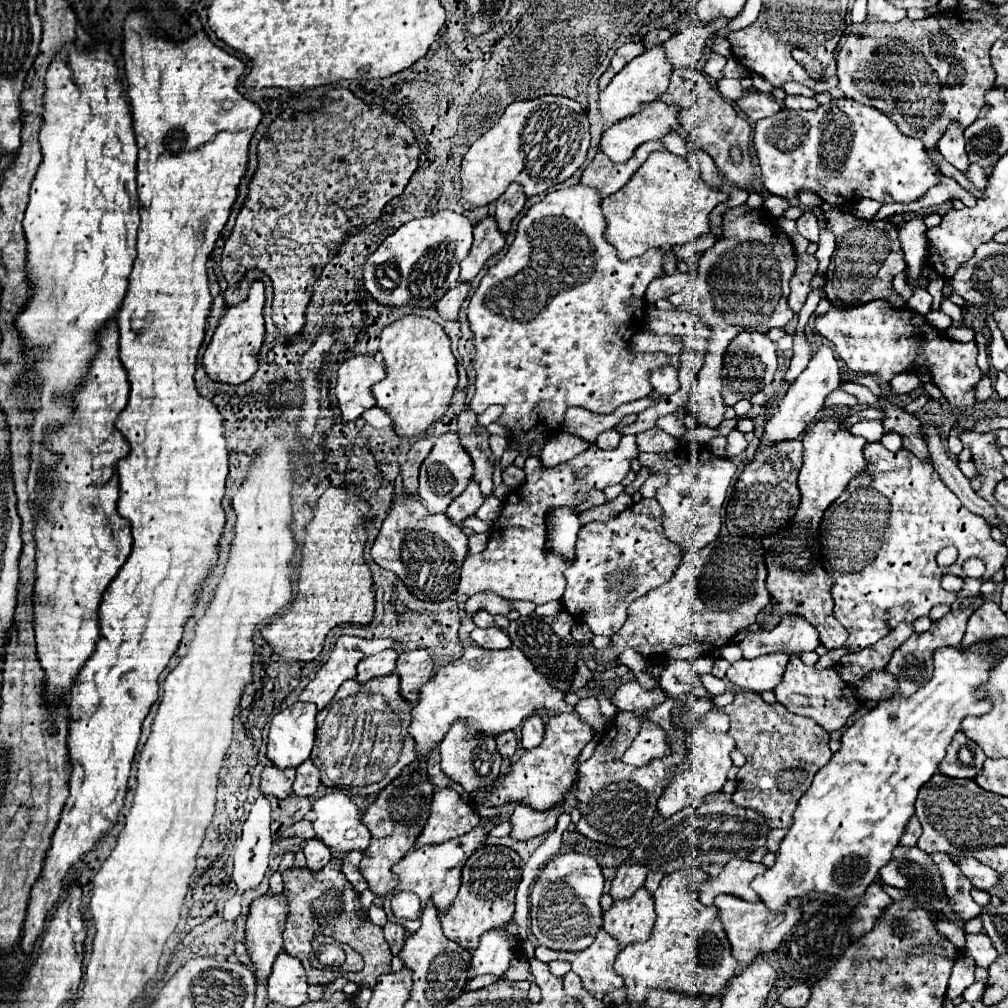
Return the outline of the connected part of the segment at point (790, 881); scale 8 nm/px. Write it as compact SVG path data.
M980 640L968 648L938 648L938 652L934 652L934 676L928 684L918 688L912 696L894 694L882 698L870 712L846 728L840 738L840 750L832 754L822 770L818 770L808 792L800 798L794 812L794 824L782 840L776 864L768 868L766 874L752 880L752 888L770 910L780 910L790 898L812 898L812 890L844 900L864 894L878 876L878 870L890 862L892 850L898 844L908 818L914 814L920 786L938 772L938 764L962 720L970 714L982 716L990 712L990 698L980 696L978 690L986 684L990 668L994 668L1000 658L998 646L992 640Z

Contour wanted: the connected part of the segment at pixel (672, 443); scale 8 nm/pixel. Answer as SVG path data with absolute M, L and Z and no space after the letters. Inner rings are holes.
M652 428L638 436L638 448L642 452L670 452L670 450L676 450L678 444L680 442L676 438L672 438L670 434L658 428Z

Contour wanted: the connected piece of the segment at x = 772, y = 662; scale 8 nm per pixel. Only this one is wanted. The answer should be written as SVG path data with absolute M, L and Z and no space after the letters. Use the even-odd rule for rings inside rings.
M786 652L758 656L754 660L740 658L740 660L732 662L726 676L740 690L752 690L752 692L774 690L778 686L778 682L782 680L788 658L790 658L790 654L786 654Z

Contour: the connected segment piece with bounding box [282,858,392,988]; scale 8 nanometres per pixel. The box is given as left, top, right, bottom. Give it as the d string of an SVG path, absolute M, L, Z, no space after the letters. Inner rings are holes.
M332 858L322 870L312 872L308 868L288 868L282 872L284 878L284 892L288 896L288 918L284 928L284 950L302 960L308 972L308 984L328 984L334 978L346 976L350 982L360 986L374 986L380 974L390 972L392 952L384 940L382 928L372 924L368 916L360 912L360 894L354 892L354 886L342 876L342 858ZM316 934L324 934L334 938L336 942L344 942L364 958L364 968L356 974L352 972L330 972L330 970L316 970L310 964L312 958L312 938Z

